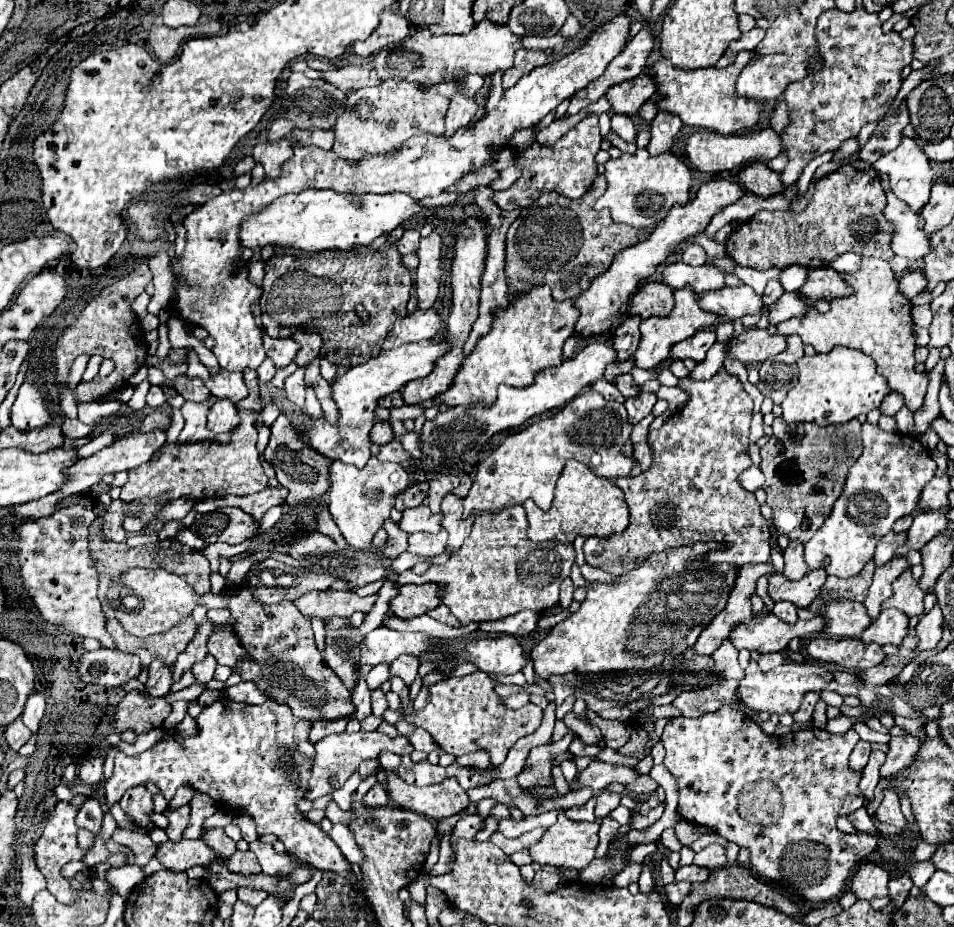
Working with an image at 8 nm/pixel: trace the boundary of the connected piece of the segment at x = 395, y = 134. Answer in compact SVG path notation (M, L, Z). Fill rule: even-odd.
M385 80L381 86L375 88L361 88L355 92L349 92L349 100L345 102L345 112L337 118L335 126L335 144L333 152L347 160L347 162L359 162L367 156L377 156L377 154L391 154L397 152L405 140L411 136L419 134L435 134L443 136L445 134L445 114L449 108L449 98L437 94L433 86L419 86L413 82L397 82L397 80Z

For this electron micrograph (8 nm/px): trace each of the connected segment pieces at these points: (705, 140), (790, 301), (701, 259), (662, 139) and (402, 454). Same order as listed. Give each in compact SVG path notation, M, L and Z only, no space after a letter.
M765 128L759 132L749 134L719 134L713 130L699 130L687 138L687 160L693 164L693 168L705 172L705 174L723 174L733 170L733 166L741 166L747 162L757 162L761 158L771 160L777 154L781 154L783 142L781 136L773 128Z
M785 292L775 304L771 304L767 308L769 324L779 324L793 316L803 316L807 310L809 310L809 306L805 304L805 300L799 298L797 292Z
M689 244L681 254L681 262L691 264L691 266L703 266L705 264L705 250L699 244Z
M659 110L655 120L651 122L651 142L647 146L649 154L657 156L657 154L663 154L663 152L671 150L673 140L679 134L681 126L683 126L683 122L677 116Z
M393 440L393 442L387 442L385 446L381 446L377 458L383 462L407 462L411 456L403 450L403 446L397 440Z

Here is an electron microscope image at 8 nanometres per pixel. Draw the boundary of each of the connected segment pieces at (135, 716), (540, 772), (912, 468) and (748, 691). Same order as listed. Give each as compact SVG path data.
M127 692L125 698L117 704L115 714L111 716L115 732L133 730L135 734L161 728L165 718L171 714L171 704L165 698L149 698L145 692Z
M570 730L561 740L533 748L523 770L517 775L517 780L523 789L534 786L548 787L551 785L551 760L568 750L576 734Z
M865 422L861 426L861 440L863 454L849 470L843 494L837 498L831 516L803 550L809 570L823 568L837 578L851 578L861 572L873 558L877 542L891 532L899 518L911 514L919 504L921 490L937 470L937 464L915 436L883 432L879 426Z
M751 660L745 674L747 676L741 680L741 686L739 686L741 700L753 710L769 712L769 714L785 714L785 712L795 714L807 692L823 692L827 688L827 684L833 680L833 670L829 670L827 666L799 664L799 662L791 662L791 660L773 668L769 674L763 674L759 670L759 664L755 660Z

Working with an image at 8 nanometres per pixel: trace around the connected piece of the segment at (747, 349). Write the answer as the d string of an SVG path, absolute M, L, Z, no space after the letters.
M749 330L731 340L727 352L741 364L751 366L751 364L761 364L771 356L777 356L779 352L783 352L783 348L787 348L785 336L781 334L771 336L767 330Z

